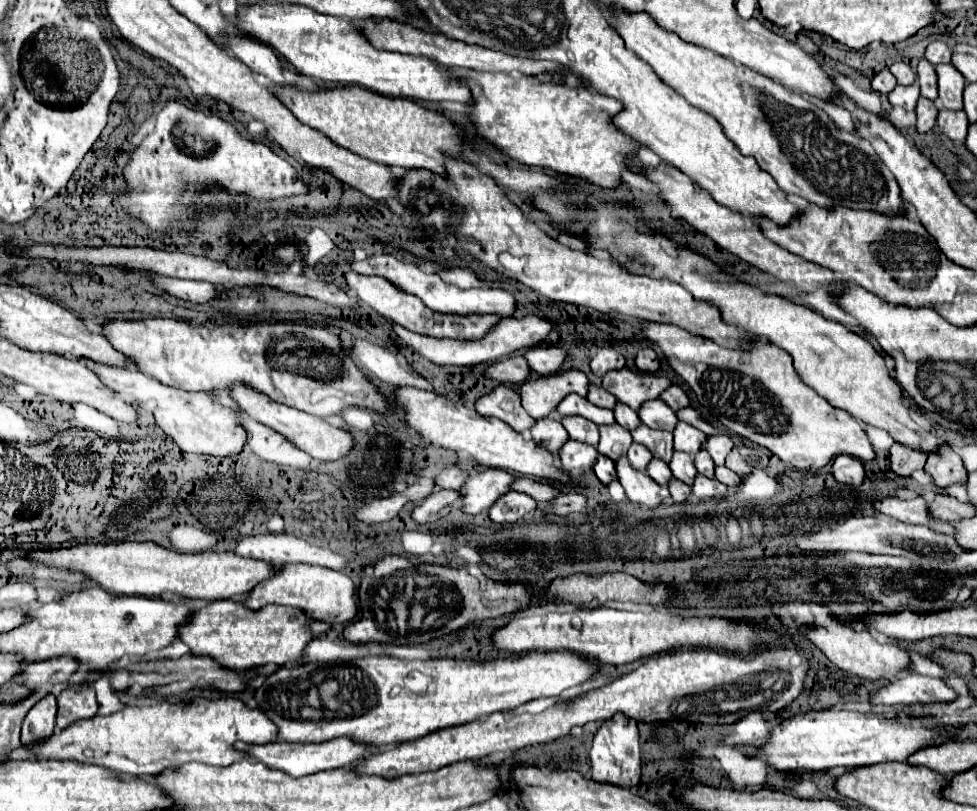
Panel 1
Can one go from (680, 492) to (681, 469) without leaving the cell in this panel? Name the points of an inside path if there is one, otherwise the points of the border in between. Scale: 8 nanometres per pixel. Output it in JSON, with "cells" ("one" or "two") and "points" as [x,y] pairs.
{"cells":"two","points":[[673,478],[676,478],[678,481],[682,481],[682,483],[686,483],[686,485],[691,486]]}

